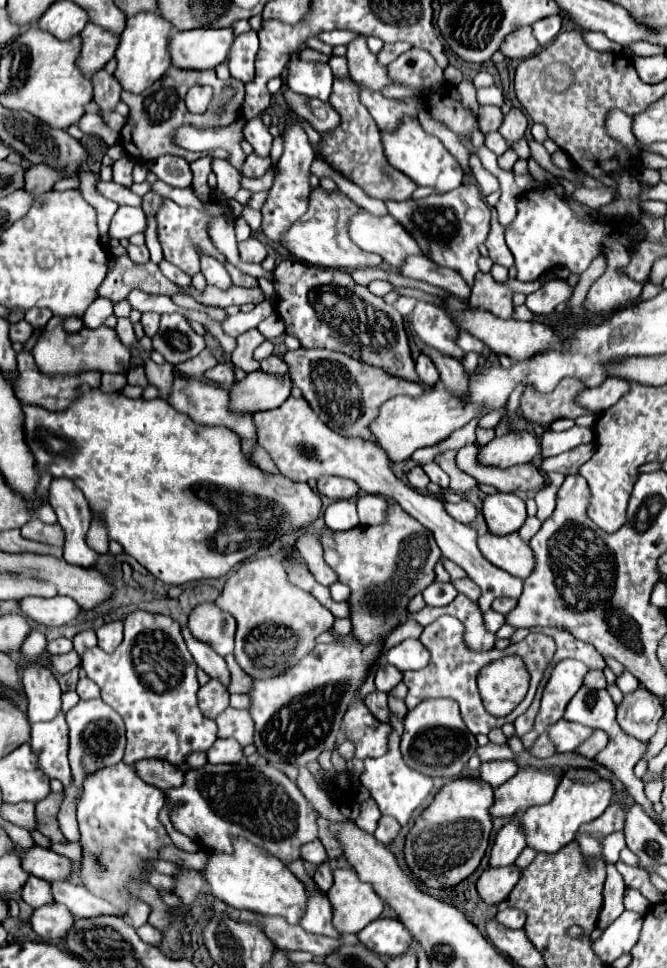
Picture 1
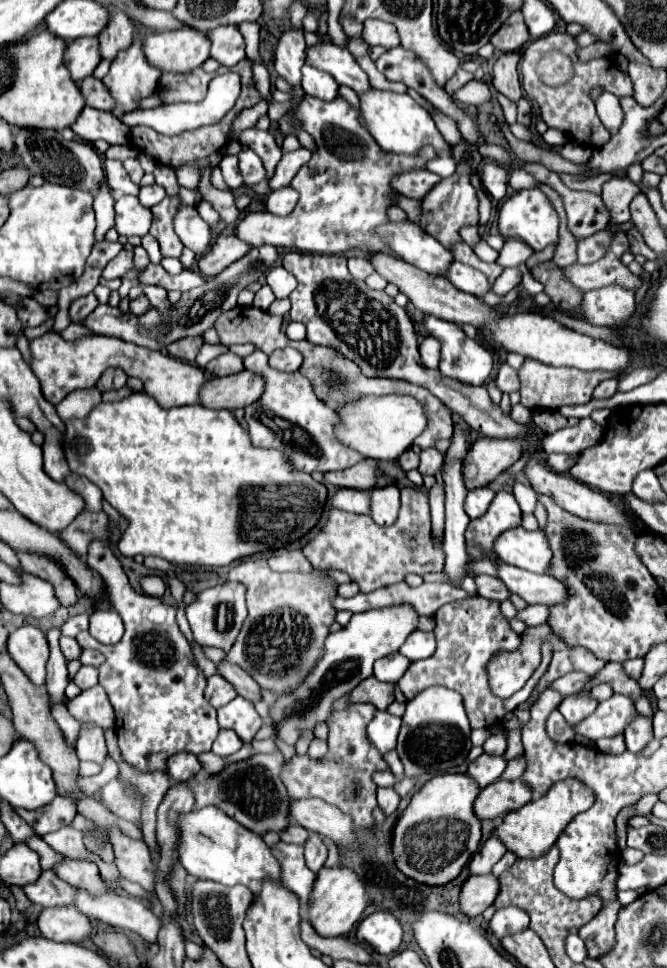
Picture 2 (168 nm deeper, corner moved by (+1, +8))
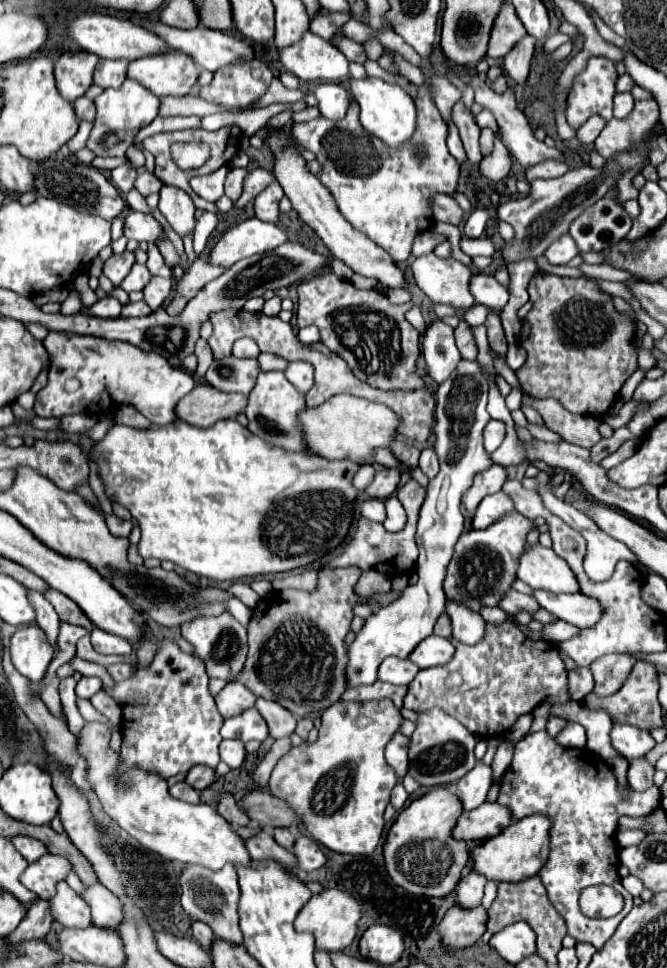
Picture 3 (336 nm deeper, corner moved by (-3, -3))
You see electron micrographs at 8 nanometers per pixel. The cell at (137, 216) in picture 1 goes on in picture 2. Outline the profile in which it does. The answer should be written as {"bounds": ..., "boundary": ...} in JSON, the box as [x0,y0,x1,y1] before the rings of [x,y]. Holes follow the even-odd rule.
{"bounds":[116,196,152,236],"boundary":[[[136,196],[116,200],[116,230],[122,236],[144,236],[150,230],[152,212],[144,208]]]}

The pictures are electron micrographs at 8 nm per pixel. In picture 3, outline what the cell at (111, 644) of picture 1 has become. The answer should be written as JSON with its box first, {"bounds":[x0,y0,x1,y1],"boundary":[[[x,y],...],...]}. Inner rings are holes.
{"bounds":[90,627,132,655],"boundary":[[[98,627],[90,633],[90,637],[92,637],[92,647],[102,655],[126,655],[126,653],[132,653],[132,645],[126,639],[122,639],[118,635],[112,635],[112,633],[106,633],[106,631],[98,629]]]}

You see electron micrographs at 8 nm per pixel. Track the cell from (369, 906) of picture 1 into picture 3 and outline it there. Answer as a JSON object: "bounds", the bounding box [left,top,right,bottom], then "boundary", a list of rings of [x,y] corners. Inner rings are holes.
{"bounds":[296,889,362,951],"boundary":[[[326,889],[318,895],[312,895],[308,903],[302,907],[300,915],[296,917],[296,931],[308,931],[316,937],[316,949],[322,951],[342,951],[346,949],[356,933],[358,933],[358,921],[362,917],[362,905],[358,899],[348,895],[340,889]]]}

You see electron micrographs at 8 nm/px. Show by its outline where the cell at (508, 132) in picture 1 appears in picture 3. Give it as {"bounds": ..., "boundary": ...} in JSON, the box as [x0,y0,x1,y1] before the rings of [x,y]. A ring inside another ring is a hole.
{"bounds":[502,35,534,85],"boundary":[[[528,35],[526,39],[522,39],[518,43],[516,49],[512,49],[504,57],[504,65],[502,65],[504,73],[514,85],[524,85],[526,83],[530,63],[532,63],[532,55],[534,55],[534,39]]]}

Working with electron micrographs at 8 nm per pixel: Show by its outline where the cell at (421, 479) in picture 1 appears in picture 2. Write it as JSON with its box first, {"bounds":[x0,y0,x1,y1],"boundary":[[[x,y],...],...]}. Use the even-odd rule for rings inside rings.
{"bounds":[398,448,418,470],"boundary":[[[408,448],[408,452],[404,452],[404,454],[400,454],[400,456],[398,456],[398,462],[400,462],[402,470],[418,468],[418,454],[416,454],[412,448]]]}

